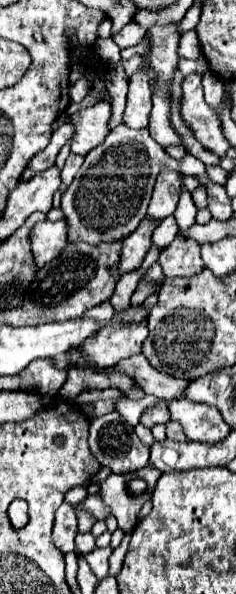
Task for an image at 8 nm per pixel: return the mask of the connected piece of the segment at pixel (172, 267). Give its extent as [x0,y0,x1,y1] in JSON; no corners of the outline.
[158,236,204,278]

